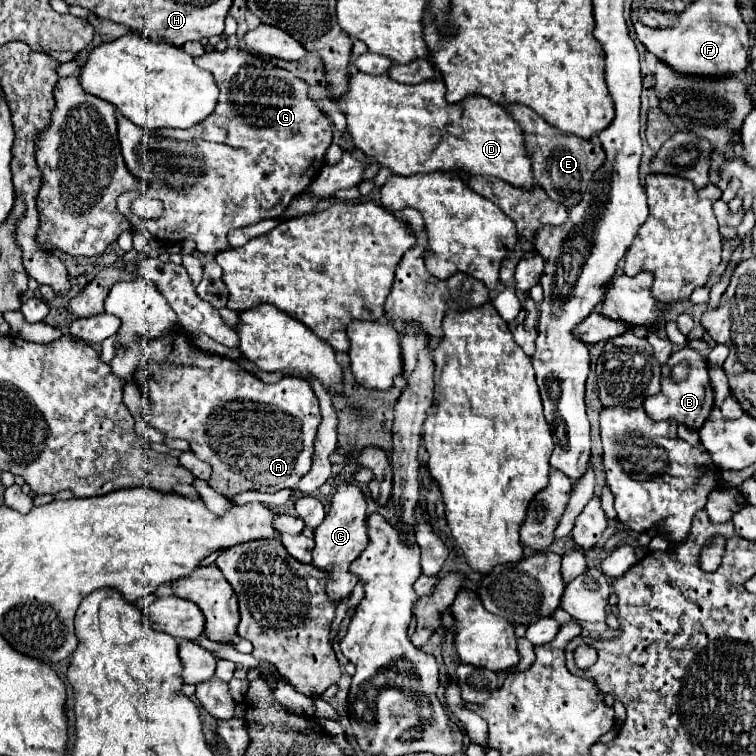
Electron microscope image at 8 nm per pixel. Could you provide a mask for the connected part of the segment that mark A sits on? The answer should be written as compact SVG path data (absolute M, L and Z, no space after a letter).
M170 332L154 342L148 342L146 348L144 348L144 354L148 358L148 362L136 372L136 380L144 386L146 394L148 394L148 410L150 410L150 424L160 430L162 434L166 434L168 438L182 438L190 444L190 450L204 462L208 462L212 466L212 476L208 480L208 484L220 492L220 494L240 494L240 492L246 492L246 490L258 490L258 492L278 492L282 488L288 488L288 490L296 490L300 478L304 474L310 472L310 466L312 466L312 456L314 456L314 438L316 438L316 428L320 424L320 406L318 406L318 398L316 394L312 392L310 388L310 382L304 380L304 378L296 378L296 376L284 376L282 380L278 380L276 384L264 384L262 380L258 380L254 374L250 372L244 372L234 360L230 358L224 358L224 356L210 356L206 352L200 352L196 350L190 342L188 342L188 336L182 334L182 332Z

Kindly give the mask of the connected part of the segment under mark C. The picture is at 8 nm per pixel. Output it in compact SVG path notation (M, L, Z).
M342 484L334 496L332 496L332 506L330 512L326 514L324 522L316 528L314 532L316 546L312 550L312 564L316 568L322 568L328 574L328 584L326 592L334 602L342 602L348 598L358 582L354 574L348 572L350 564L356 560L356 556L362 554L362 548L368 544L368 534L366 534L366 496L364 492L354 486L354 484Z

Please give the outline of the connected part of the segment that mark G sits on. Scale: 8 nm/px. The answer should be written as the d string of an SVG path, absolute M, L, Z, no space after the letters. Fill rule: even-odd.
M228 48L224 52L206 52L198 58L194 58L194 64L206 72L210 72L220 88L220 98L216 104L216 110L212 112L214 124L220 124L220 136L248 136L246 144L244 140L236 140L236 144L214 142L206 140L206 122L192 126L190 130L172 130L172 128L160 128L160 130L144 130L136 124L130 124L118 110L118 139L122 146L122 156L126 160L128 170L138 176L146 186L148 194L152 198L158 198L162 202L162 216L158 220L140 220L130 210L130 198L120 196L118 198L118 210L130 220L132 226L148 230L152 236L164 240L164 242L182 242L182 240L194 240L196 250L202 254L218 254L226 250L228 244L228 232L234 228L244 228L268 218L278 218L286 210L286 206L300 196L314 176L320 172L326 148L332 142L332 128L326 114L318 108L314 100L308 98L308 84L294 76L292 72L278 68L260 56L254 56L240 48ZM172 166L194 166L192 172L172 170Z

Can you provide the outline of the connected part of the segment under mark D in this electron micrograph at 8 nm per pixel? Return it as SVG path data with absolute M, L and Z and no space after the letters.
M356 72L350 76L350 90L340 100L342 112L348 122L348 134L356 148L366 156L374 158L380 166L388 168L394 174L410 176L418 172L436 172L436 170L462 170L466 174L494 176L516 188L534 188L536 180L532 176L532 164L524 144L524 132L514 122L514 118L498 104L492 104L488 98L472 96L464 100L462 106L450 104L446 100L444 82L426 80L422 84L400 84L382 76L370 76Z

